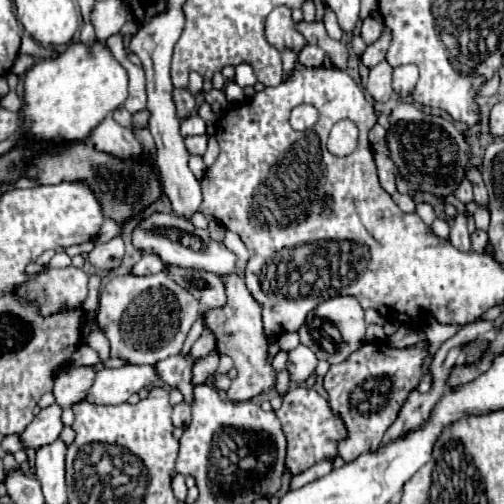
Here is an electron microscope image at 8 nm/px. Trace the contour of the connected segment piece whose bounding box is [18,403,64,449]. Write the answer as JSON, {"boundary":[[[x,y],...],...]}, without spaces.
{"boundary":[[[54,403],[46,409],[42,409],[32,423],[26,425],[26,429],[18,435],[22,441],[24,449],[40,449],[44,445],[50,445],[58,439],[62,431],[62,421],[60,421],[62,409]]]}

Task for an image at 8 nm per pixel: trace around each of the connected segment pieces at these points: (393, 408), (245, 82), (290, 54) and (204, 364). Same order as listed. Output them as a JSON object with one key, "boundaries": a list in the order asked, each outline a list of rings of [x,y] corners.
{"boundaries":[[[[428,341],[416,345],[394,349],[388,343],[364,343],[346,363],[330,365],[324,377],[324,389],[332,409],[342,415],[350,437],[340,443],[340,457],[350,463],[364,453],[380,449],[382,435],[396,421],[402,405],[406,403],[410,391],[414,391],[420,379],[428,373],[424,359],[428,357]]],[[[242,63],[242,65],[236,67],[236,83],[238,83],[242,89],[248,87],[248,85],[254,85],[254,83],[256,83],[256,79],[254,79],[254,71],[250,71],[250,65]]],[[[290,47],[282,49],[282,65],[284,65],[284,77],[282,77],[282,81],[288,81],[292,77],[294,69],[296,69],[296,55],[298,53],[294,49],[290,49]]],[[[210,353],[194,363],[194,385],[204,383],[218,369],[218,353]]]]}

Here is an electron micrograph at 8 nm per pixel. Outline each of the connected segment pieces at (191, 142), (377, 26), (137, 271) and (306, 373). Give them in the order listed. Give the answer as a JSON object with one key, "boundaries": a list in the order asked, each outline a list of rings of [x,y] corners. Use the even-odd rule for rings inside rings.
{"boundaries":[[[[198,135],[198,137],[186,137],[186,149],[190,153],[198,153],[204,155],[208,147],[208,137],[206,135]]],[[[366,17],[362,27],[360,27],[360,35],[362,35],[366,45],[372,45],[382,35],[382,31],[384,31],[384,23],[380,23],[374,17]]],[[[142,255],[142,259],[132,267],[132,275],[154,275],[160,273],[162,267],[164,263],[156,255]]],[[[298,345],[296,349],[288,351],[288,361],[286,361],[286,369],[290,373],[290,379],[296,383],[304,383],[316,369],[316,355],[306,347],[306,345]]]]}

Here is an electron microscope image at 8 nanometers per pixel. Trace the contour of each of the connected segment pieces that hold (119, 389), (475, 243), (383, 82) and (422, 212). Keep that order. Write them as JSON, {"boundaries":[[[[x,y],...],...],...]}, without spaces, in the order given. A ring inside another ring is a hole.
{"boundaries":[[[[126,365],[120,369],[100,369],[96,371],[94,383],[90,385],[82,401],[94,405],[120,405],[132,393],[138,393],[156,379],[158,375],[154,375],[152,365]]],[[[476,229],[476,231],[470,235],[470,239],[472,239],[472,251],[476,251],[476,253],[486,253],[486,255],[492,257],[492,253],[488,251],[490,239],[488,239],[488,233],[486,233],[486,231]]],[[[382,61],[370,69],[366,89],[378,103],[386,103],[390,99],[390,95],[392,95],[392,67],[388,65],[388,61]]],[[[416,203],[416,213],[422,217],[422,221],[426,225],[430,225],[436,219],[436,213],[434,213],[432,205],[428,205],[428,203]]]]}

